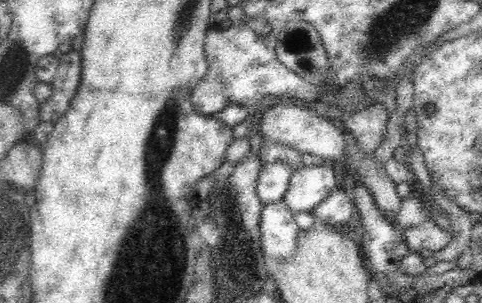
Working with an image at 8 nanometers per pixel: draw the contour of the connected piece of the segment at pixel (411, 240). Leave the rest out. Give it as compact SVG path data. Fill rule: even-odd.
M428 214L417 225L402 231L406 239L408 249L412 253L418 253L422 248L436 252L442 250L451 240L451 229L442 229Z

